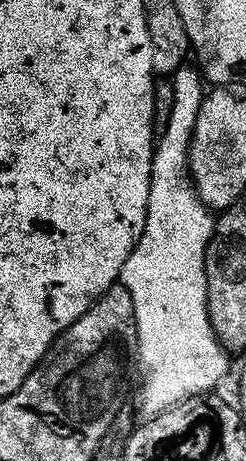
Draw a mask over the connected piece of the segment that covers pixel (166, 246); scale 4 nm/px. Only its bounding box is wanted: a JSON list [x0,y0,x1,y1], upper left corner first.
[119,63,230,419]

